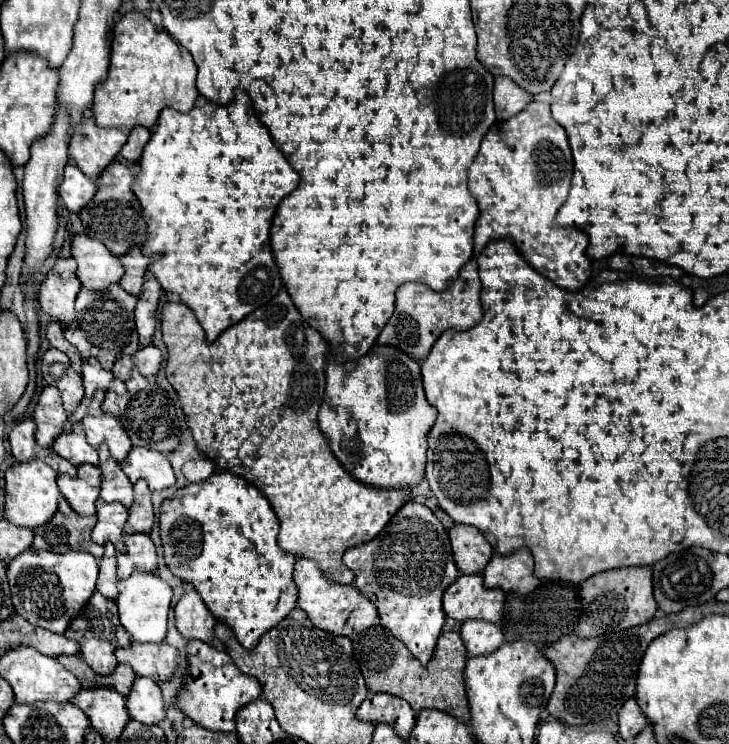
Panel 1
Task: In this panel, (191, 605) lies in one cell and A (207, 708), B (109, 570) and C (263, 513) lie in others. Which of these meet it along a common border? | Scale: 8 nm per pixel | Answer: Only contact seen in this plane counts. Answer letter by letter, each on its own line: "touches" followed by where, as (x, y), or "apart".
A: touches (207, 644)
B: apart
C: touches (205, 604)

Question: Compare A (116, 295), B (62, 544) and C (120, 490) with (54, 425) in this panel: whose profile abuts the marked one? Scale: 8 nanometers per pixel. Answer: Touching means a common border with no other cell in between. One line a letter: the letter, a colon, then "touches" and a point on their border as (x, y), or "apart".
A: apart
B: apart
C: apart

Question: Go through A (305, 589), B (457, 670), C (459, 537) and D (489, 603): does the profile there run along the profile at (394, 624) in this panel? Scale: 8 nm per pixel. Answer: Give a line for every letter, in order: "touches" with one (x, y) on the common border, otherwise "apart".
A: touches (370, 599)
B: touches (407, 646)
C: touches (452, 553)
D: touches (443, 595)

